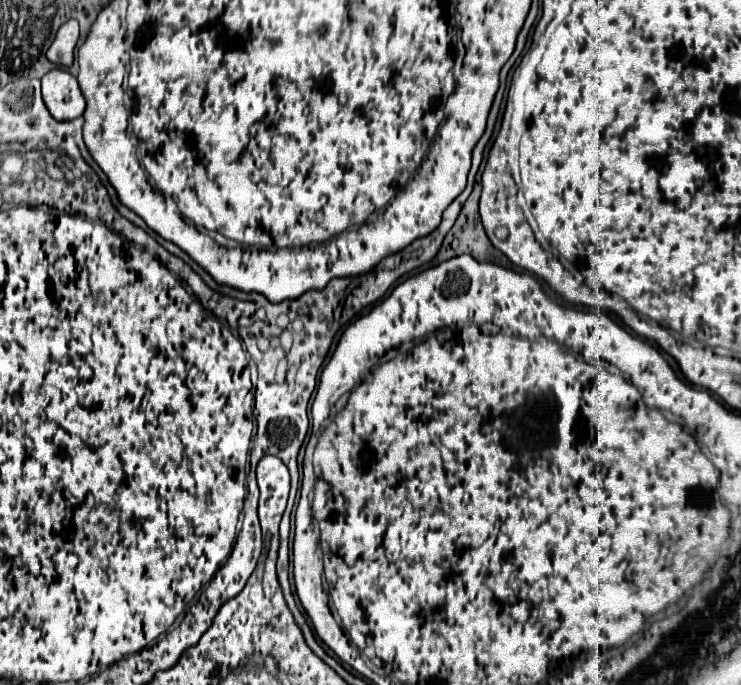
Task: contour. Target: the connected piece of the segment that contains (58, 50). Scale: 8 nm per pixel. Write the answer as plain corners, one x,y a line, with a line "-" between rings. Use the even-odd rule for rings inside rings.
67,20
59,28
53,44
49,46
47,58
51,62
59,64
59,66
67,66
69,68
73,64
73,54
75,54
77,40
79,40
79,24
77,24
77,20

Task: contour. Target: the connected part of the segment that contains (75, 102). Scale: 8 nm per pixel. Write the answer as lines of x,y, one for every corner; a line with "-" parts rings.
61,68
47,72
41,78
43,102
55,120
73,120
85,112
85,98
77,78

